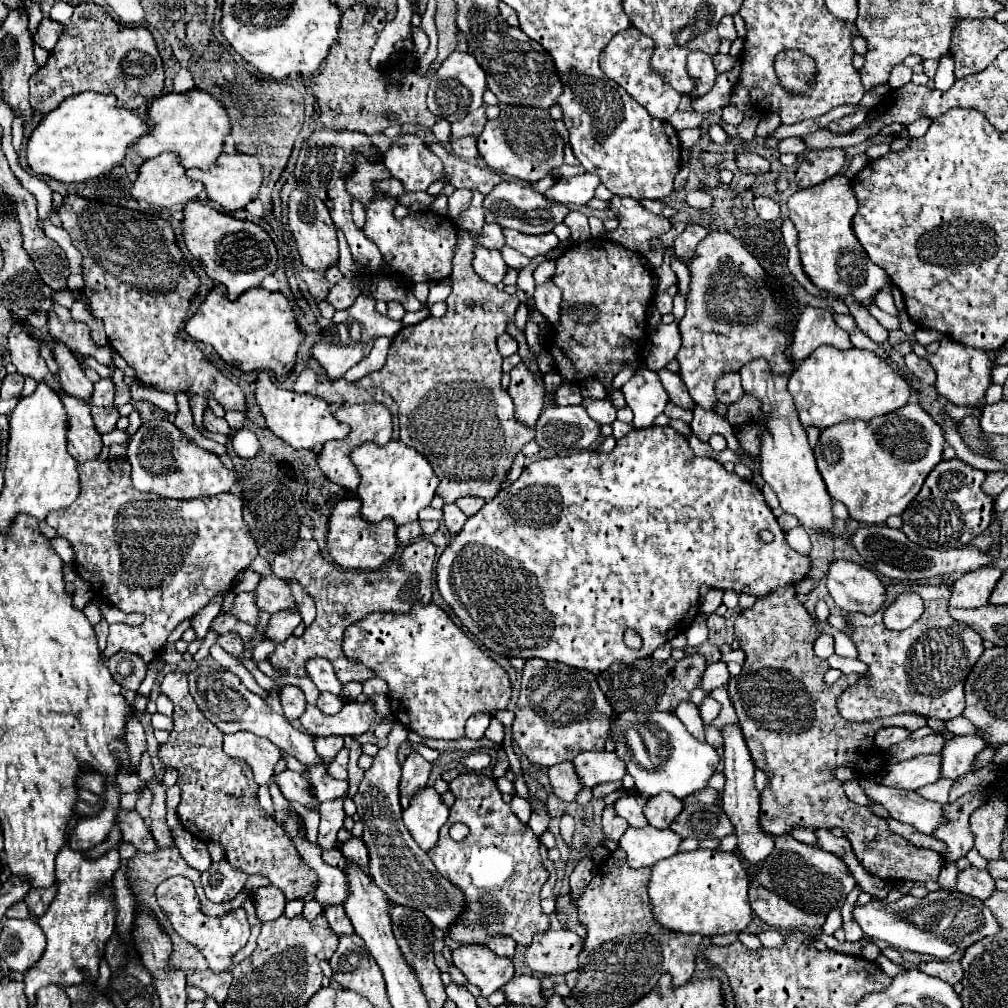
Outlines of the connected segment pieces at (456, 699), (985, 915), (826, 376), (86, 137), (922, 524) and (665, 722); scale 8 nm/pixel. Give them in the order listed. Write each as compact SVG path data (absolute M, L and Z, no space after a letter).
M416 603L416 605L412 605L412 611L410 611L410 613L404 613L404 615L402 615L402 613L370 613L370 615L366 615L364 619L352 623L352 625L344 631L344 653L346 653L348 659L366 665L368 669L374 671L376 677L380 677L380 679L384 679L384 681L388 683L388 689L390 689L390 691L388 691L388 699L390 699L392 715L394 715L406 729L418 733L420 737L428 737L428 739L446 739L446 741L464 737L464 723L466 723L466 719L468 719L470 715L480 713L480 711L482 711L482 713L494 713L496 709L506 709L506 705L508 705L508 701L510 701L510 695L512 695L512 687L510 687L508 673L506 673L494 659L490 659L482 649L478 649L478 647L474 645L474 641L472 641L466 633L462 633L462 629L456 627L456 625L452 623L452 619L450 619L438 605L434 605L434 603Z
M936 891L924 899L904 895L894 903L870 901L866 907L854 907L854 919L866 935L880 941L888 941L890 947L902 951L916 951L934 955L940 961L950 959L954 953L964 953L972 943L996 935L1000 925L988 907L976 899L958 891Z
M820 345L796 367L788 381L788 391L796 401L802 425L818 429L832 427L844 419L870 421L872 417L904 407L912 395L906 379L902 379L900 373L884 363L876 353L856 347L842 351L832 345Z
M78 93L78 95L70 95L68 99L64 99L64 103L60 103L60 107L46 113L44 119L36 125L30 139L26 141L26 161L34 175L46 175L46 177L62 181L62 183L80 183L80 181L92 179L100 173L112 171L112 167L116 167L118 163L124 161L128 147L146 133L148 133L148 125L134 111L116 107L114 95Z
M962 459L940 461L926 477L916 499L902 513L902 531L920 547L930 549L956 549L968 545L992 521L994 501L980 485L986 473L970 467Z
M624 711L624 713L620 713L620 715L614 719L612 729L610 729L612 739L614 739L614 743L616 743L614 753L616 753L618 757L624 757L624 755L626 755L622 733L624 733L628 727L632 727L634 723L642 723L642 725L654 723L656 727L660 727L660 729L668 735L668 747L670 747L668 759L666 759L658 769L654 769L654 771L642 769L642 767L638 767L634 761L624 761L624 763L626 763L626 773L634 777L636 789L638 789L642 795L654 797L654 795L658 795L658 793L662 793L662 791L668 791L668 793L676 795L678 799L682 799L682 797L686 797L686 795L690 795L690 793L694 793L694 791L706 787L706 781L714 775L714 767L716 767L716 763L718 763L718 753L716 753L714 747L710 747L706 741L698 741L696 737L692 737L692 735L688 733L688 729L682 725L682 721L680 721L674 713L668 713L668 711L658 711L658 713L654 713L654 711L650 711L650 713Z

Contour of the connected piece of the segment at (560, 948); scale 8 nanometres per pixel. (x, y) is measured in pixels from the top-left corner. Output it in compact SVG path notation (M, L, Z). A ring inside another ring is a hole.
M548 929L536 935L532 945L524 953L524 963L546 975L566 975L578 967L578 953L584 943L568 929Z

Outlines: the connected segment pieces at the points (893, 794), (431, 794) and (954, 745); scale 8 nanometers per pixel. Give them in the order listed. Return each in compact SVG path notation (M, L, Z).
M874 775L862 777L860 785L862 785L866 797L870 801L882 805L890 813L892 819L908 823L908 825L916 827L920 833L930 835L938 825L946 823L940 803L928 801L914 791L900 791L900 789L890 789L890 787L878 785L874 781Z
M424 787L416 793L410 807L404 811L404 823L422 851L430 851L438 841L440 827L448 821L448 807L442 805L434 787Z
M956 735L950 741L944 741L942 749L942 777L958 779L972 769L974 757L982 751L986 743L978 735Z

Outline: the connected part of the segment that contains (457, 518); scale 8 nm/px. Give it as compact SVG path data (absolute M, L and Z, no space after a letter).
M456 503L444 505L442 511L444 511L444 525L446 525L446 529L448 529L452 535L460 533L460 529L462 529L462 525L466 523L468 517L462 515L462 511L456 507Z

